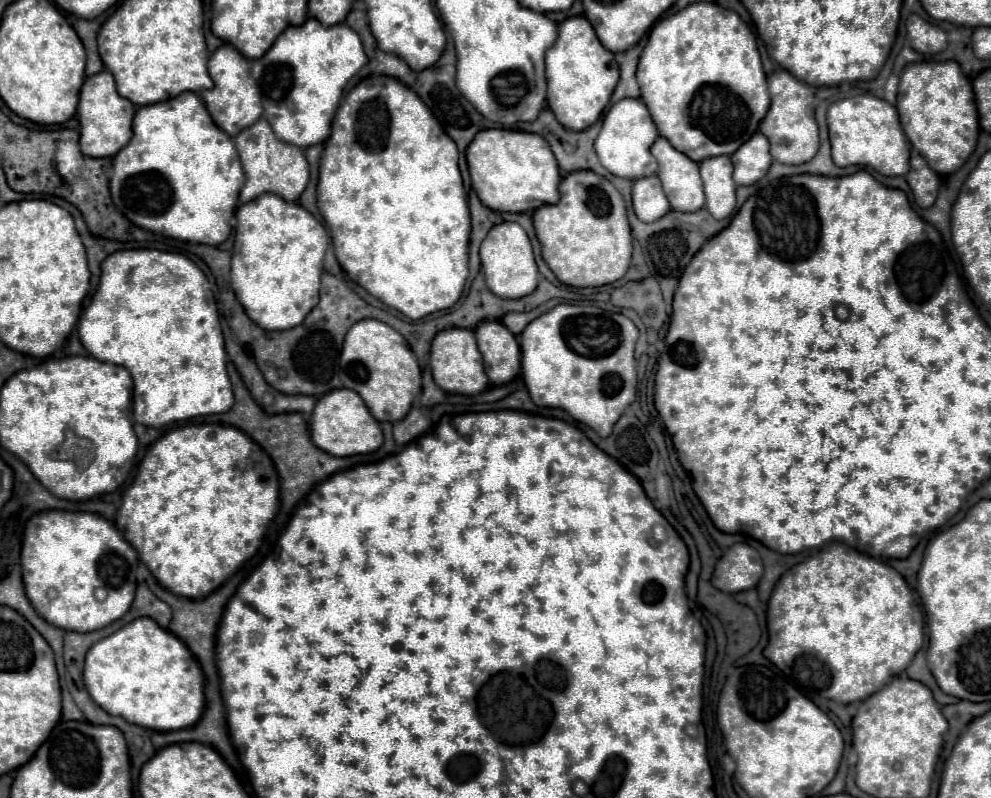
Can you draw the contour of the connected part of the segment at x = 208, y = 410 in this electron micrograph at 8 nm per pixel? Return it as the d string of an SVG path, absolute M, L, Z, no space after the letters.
M133 248L133 250L117 250L111 256L107 256L107 260L101 264L101 280L99 280L99 288L93 294L89 306L83 310L79 324L79 338L81 344L87 348L87 352L103 362L111 362L117 366L127 368L127 372L133 378L133 418L135 422L143 424L143 426L167 426L179 420L189 420L195 416L207 416L207 414L219 414L219 412L227 412L233 406L233 390L231 390L231 382L227 370L225 370L225 344L223 344L223 334L221 334L221 326L219 326L219 314L217 314L217 306L215 306L215 298L211 292L211 286L207 282L207 276L203 274L203 270L191 262L185 254L177 254L177 252L161 252L161 250L149 250L149 248Z

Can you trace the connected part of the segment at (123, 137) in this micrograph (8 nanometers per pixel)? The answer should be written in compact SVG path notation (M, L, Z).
M107 70L85 78L79 94L79 106L77 106L77 116L81 124L81 138L79 138L81 152L91 158L115 156L131 140L133 114L135 114L135 106L127 98L121 98L117 94L115 80Z

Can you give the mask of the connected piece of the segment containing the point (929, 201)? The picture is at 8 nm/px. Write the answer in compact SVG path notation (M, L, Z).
M911 156L911 170L907 174L907 182L913 192L913 200L921 208L933 206L939 190L939 176L927 166L927 162L919 156Z

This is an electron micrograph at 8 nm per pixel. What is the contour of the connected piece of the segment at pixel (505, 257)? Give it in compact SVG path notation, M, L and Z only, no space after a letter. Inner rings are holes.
M503 222L503 224L493 226L489 234L485 236L485 240L481 242L479 258L481 258L487 288L499 298L527 296L535 290L539 282L539 272L537 272L537 264L533 258L531 242L525 230L517 222Z

